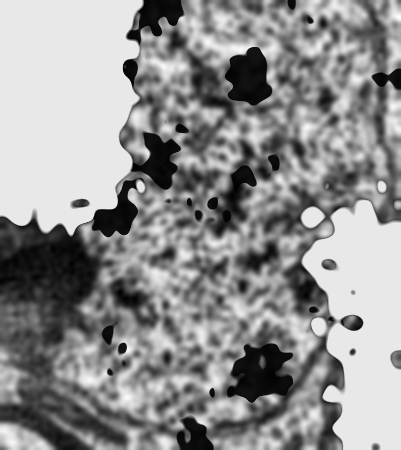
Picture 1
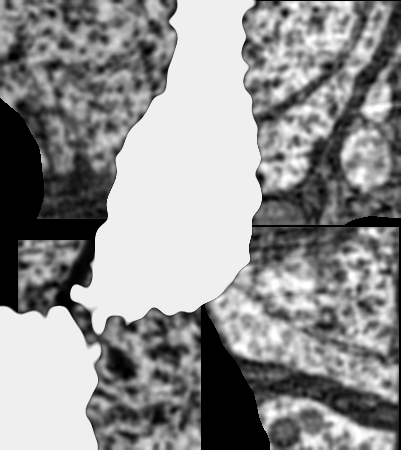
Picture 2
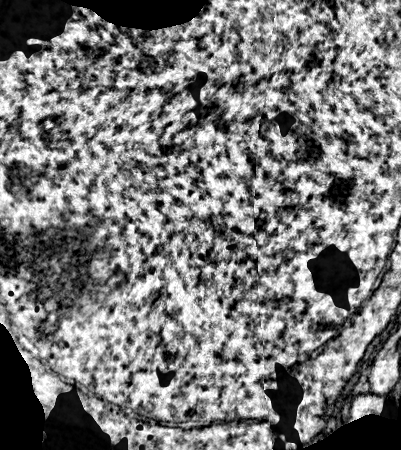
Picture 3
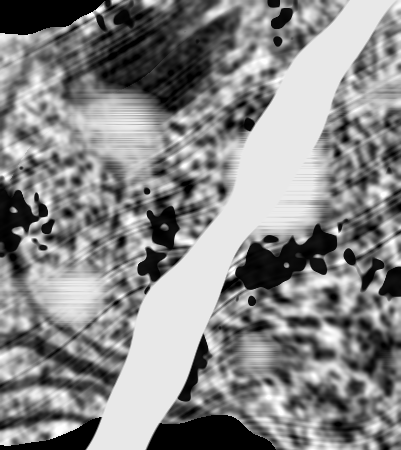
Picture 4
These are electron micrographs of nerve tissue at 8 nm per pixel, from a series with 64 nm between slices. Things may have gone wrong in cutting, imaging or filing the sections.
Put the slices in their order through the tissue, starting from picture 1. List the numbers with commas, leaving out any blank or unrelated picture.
1, 4, 2, 3

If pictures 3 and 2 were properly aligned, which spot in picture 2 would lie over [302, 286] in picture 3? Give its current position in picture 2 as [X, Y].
[292, 21]

